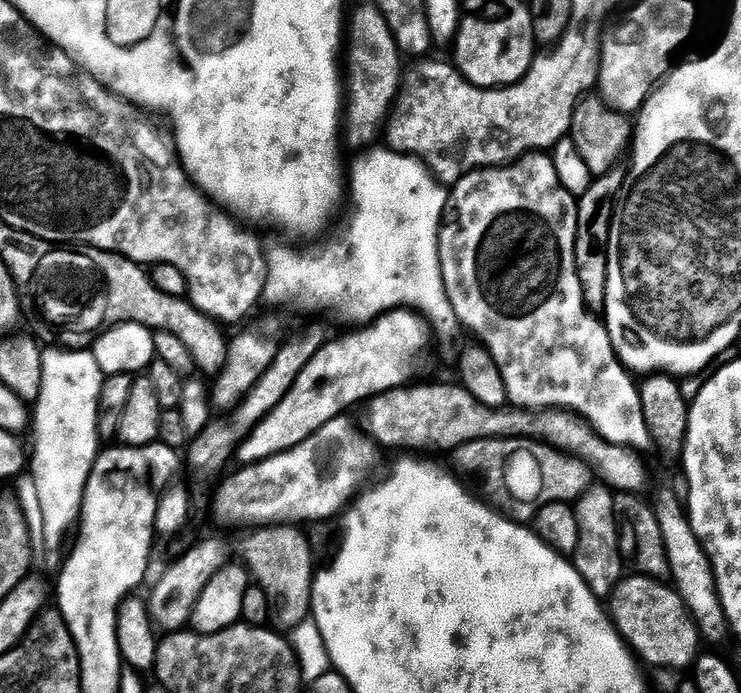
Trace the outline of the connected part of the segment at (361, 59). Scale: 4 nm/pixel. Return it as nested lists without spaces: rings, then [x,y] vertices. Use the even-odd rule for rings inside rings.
[[[375,3],[364,4],[356,13],[351,13],[350,23],[346,28],[346,144],[353,150],[364,150],[375,145],[378,122],[385,119],[391,109],[402,80],[402,67],[400,68],[402,53],[392,35],[392,27],[388,19],[381,14]]]

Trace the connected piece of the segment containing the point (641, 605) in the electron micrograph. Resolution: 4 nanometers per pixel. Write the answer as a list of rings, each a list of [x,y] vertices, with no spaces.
[[[632,574],[629,580],[621,579],[607,597],[606,611],[620,633],[620,639],[645,665],[688,670],[693,667],[696,657],[701,655],[700,629],[689,616],[688,608],[675,587],[667,583],[639,574]]]

